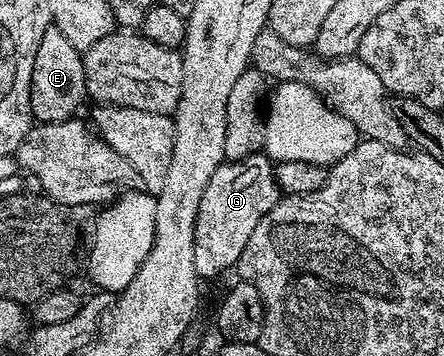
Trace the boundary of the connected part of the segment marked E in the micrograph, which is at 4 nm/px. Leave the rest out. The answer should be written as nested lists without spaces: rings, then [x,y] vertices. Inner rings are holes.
[[[51,27],[44,30],[40,46],[36,46],[36,62],[32,62],[30,105],[35,121],[40,124],[61,124],[69,121],[74,110],[87,99],[84,78],[83,53],[60,30]]]

